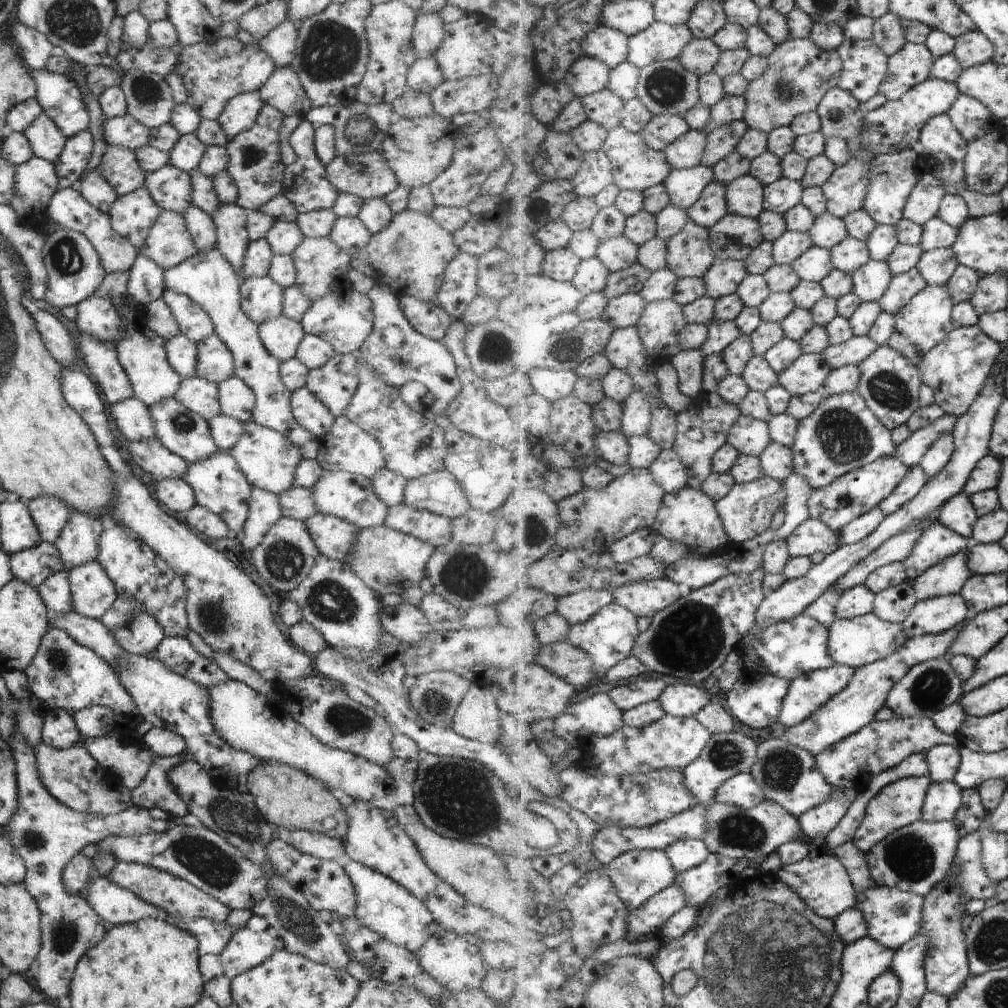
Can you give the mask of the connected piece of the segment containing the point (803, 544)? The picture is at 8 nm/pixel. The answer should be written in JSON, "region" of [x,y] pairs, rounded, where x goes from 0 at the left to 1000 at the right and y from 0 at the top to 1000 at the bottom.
{"region":[[[808,513],[793,522],[792,526],[781,534],[781,537],[787,553],[808,552],[810,548],[822,551],[839,540],[835,528],[828,527]]]}

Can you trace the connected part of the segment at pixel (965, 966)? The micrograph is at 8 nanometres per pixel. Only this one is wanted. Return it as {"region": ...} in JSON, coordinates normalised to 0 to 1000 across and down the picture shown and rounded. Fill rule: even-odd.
{"region":[[[948,851],[944,863],[938,871],[929,878],[919,889],[916,916],[911,928],[919,928],[925,939],[922,940],[918,961],[922,971],[922,982],[938,986],[944,990],[956,980],[958,974],[965,969],[963,952],[961,949],[961,938],[959,924],[957,923],[957,912],[962,896],[966,893],[954,878],[949,876],[950,868],[955,859]]]}

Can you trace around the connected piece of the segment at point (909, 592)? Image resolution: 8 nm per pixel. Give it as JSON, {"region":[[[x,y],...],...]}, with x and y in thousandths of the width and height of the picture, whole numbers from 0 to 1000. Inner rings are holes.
{"region":[[[904,575],[870,589],[867,608],[877,615],[897,619],[913,597]]]}

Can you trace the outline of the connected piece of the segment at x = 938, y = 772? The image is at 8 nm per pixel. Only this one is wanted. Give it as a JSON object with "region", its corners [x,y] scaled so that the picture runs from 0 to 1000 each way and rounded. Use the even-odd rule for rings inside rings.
{"region":[[[933,739],[922,747],[924,770],[927,776],[946,775],[953,763],[955,750],[952,741],[946,739]]]}

